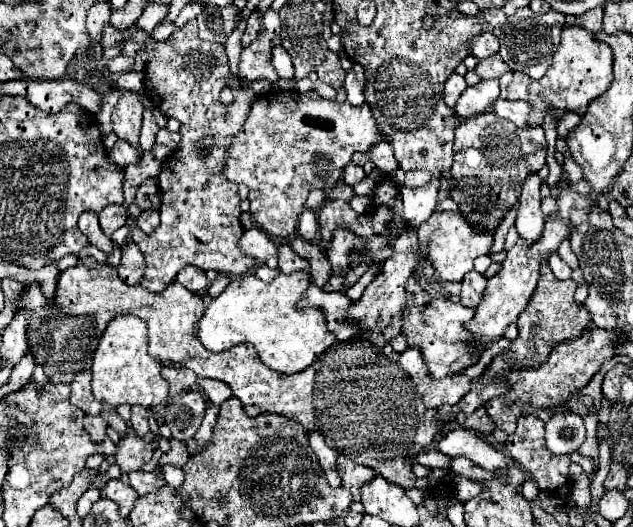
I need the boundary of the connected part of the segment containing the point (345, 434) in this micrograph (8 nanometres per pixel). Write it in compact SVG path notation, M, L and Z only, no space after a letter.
M81 258L77 266L61 272L61 278L57 284L57 298L53 298L53 302L49 302L45 296L41 296L39 286L29 286L25 290L25 296L23 296L19 308L21 310L29 308L35 312L31 328L29 328L29 350L33 352L35 362L45 366L45 374L53 382L71 382L75 372L89 370L93 350L97 348L97 342L99 342L101 332L105 330L109 318L113 318L115 314L133 314L133 316L147 322L147 326L149 326L149 350L153 356L157 356L161 360L161 364L191 368L199 378L215 378L215 380L229 384L233 390L233 396L243 402L243 408L249 416L259 416L259 414L269 414L269 412L287 416L287 418L299 422L307 432L319 432L327 440L329 448L339 450L355 464L373 468L377 474L389 478L389 482L395 482L399 486L407 486L407 488L415 486L415 476L413 476L411 468L407 466L407 456L415 458L427 444L433 442L433 438L437 434L441 434L443 426L447 426L447 424L443 424L437 410L426 409L419 392L415 390L415 386L409 378L409 374L405 374L405 370L401 370L399 352L395 352L391 348L391 344L377 346L369 340L357 340L357 338L347 340L347 342L337 340L307 370L293 374L293 376L277 374L277 372L269 370L267 366L263 366L263 362L257 356L255 346L237 344L237 346L229 348L227 352L219 352L219 354L205 350L205 346L199 342L199 338L195 334L195 324L201 320L201 316L205 312L201 294L193 294L193 292L185 290L179 282L173 282L163 292L153 294L153 292L145 290L141 284L135 284L135 286L125 284L113 266L101 264L93 258Z

